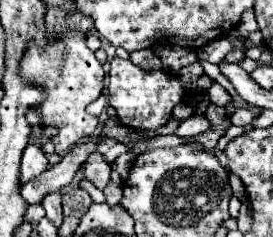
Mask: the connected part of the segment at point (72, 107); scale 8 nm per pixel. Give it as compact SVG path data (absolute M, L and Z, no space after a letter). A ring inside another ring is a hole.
M66 30L56 38L48 38L44 48L40 48L34 40L28 42L28 48L20 60L18 74L24 82L40 86L46 94L46 100L32 110L42 114L42 126L56 128L56 136L52 136L54 152L66 154L72 146L80 144L84 138L92 136L98 128L98 118L86 114L86 106L94 102L104 88L104 70L94 52L86 46L86 34L80 30ZM42 54L60 54L60 64L50 64Z

